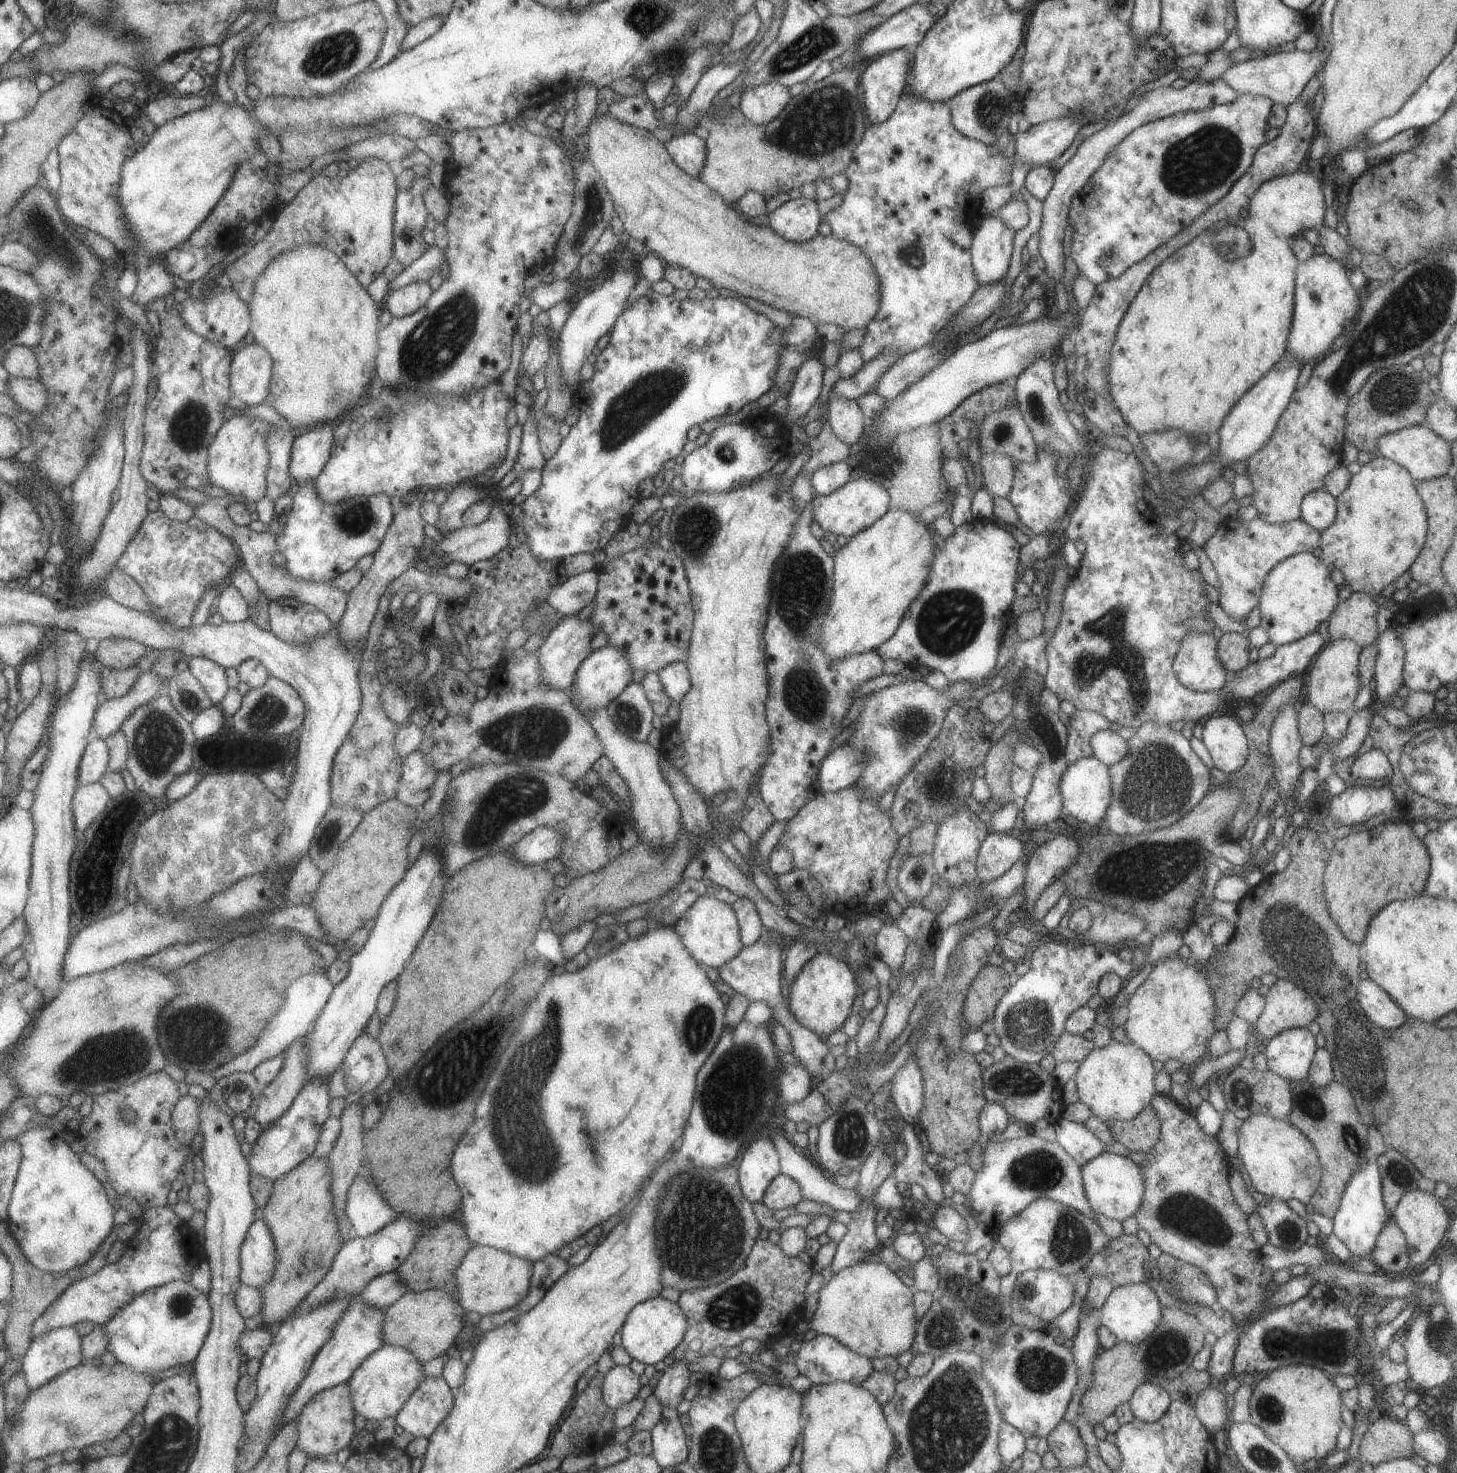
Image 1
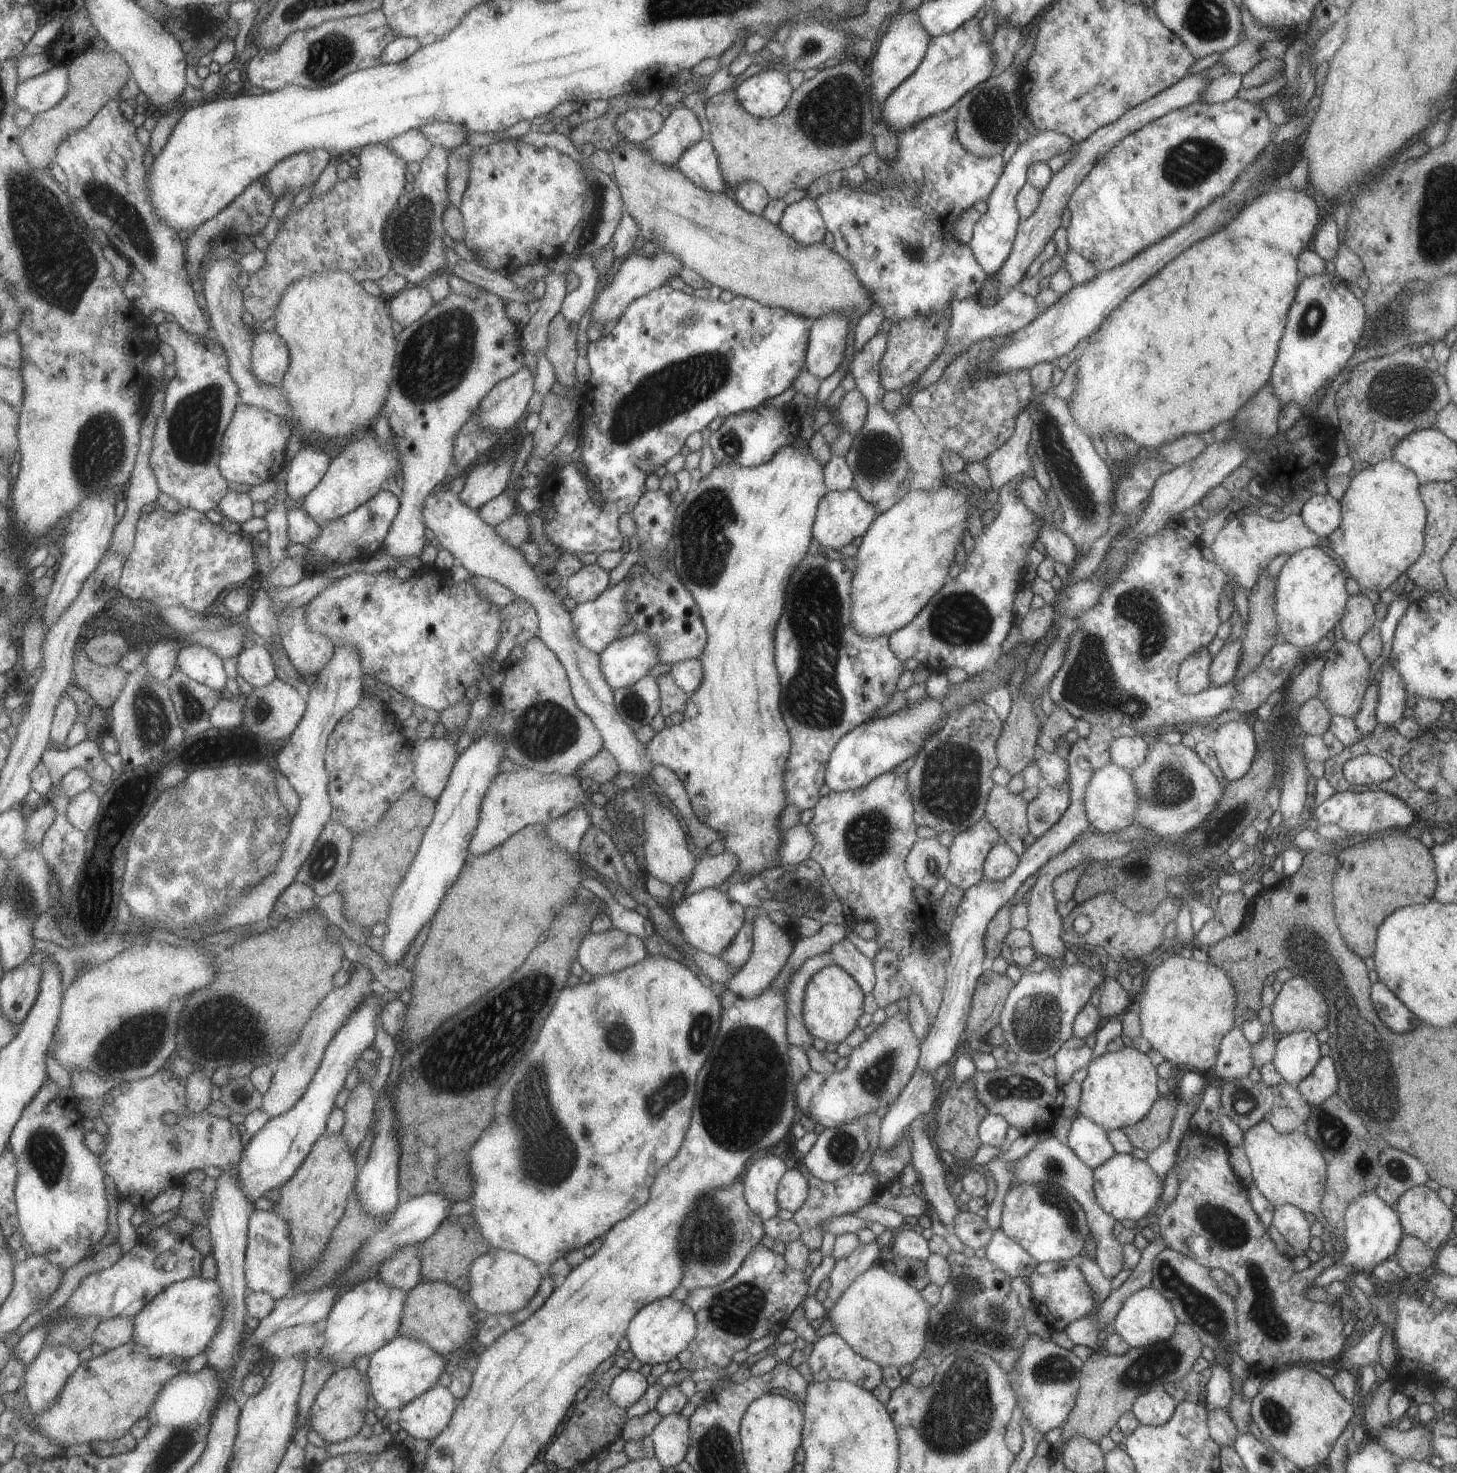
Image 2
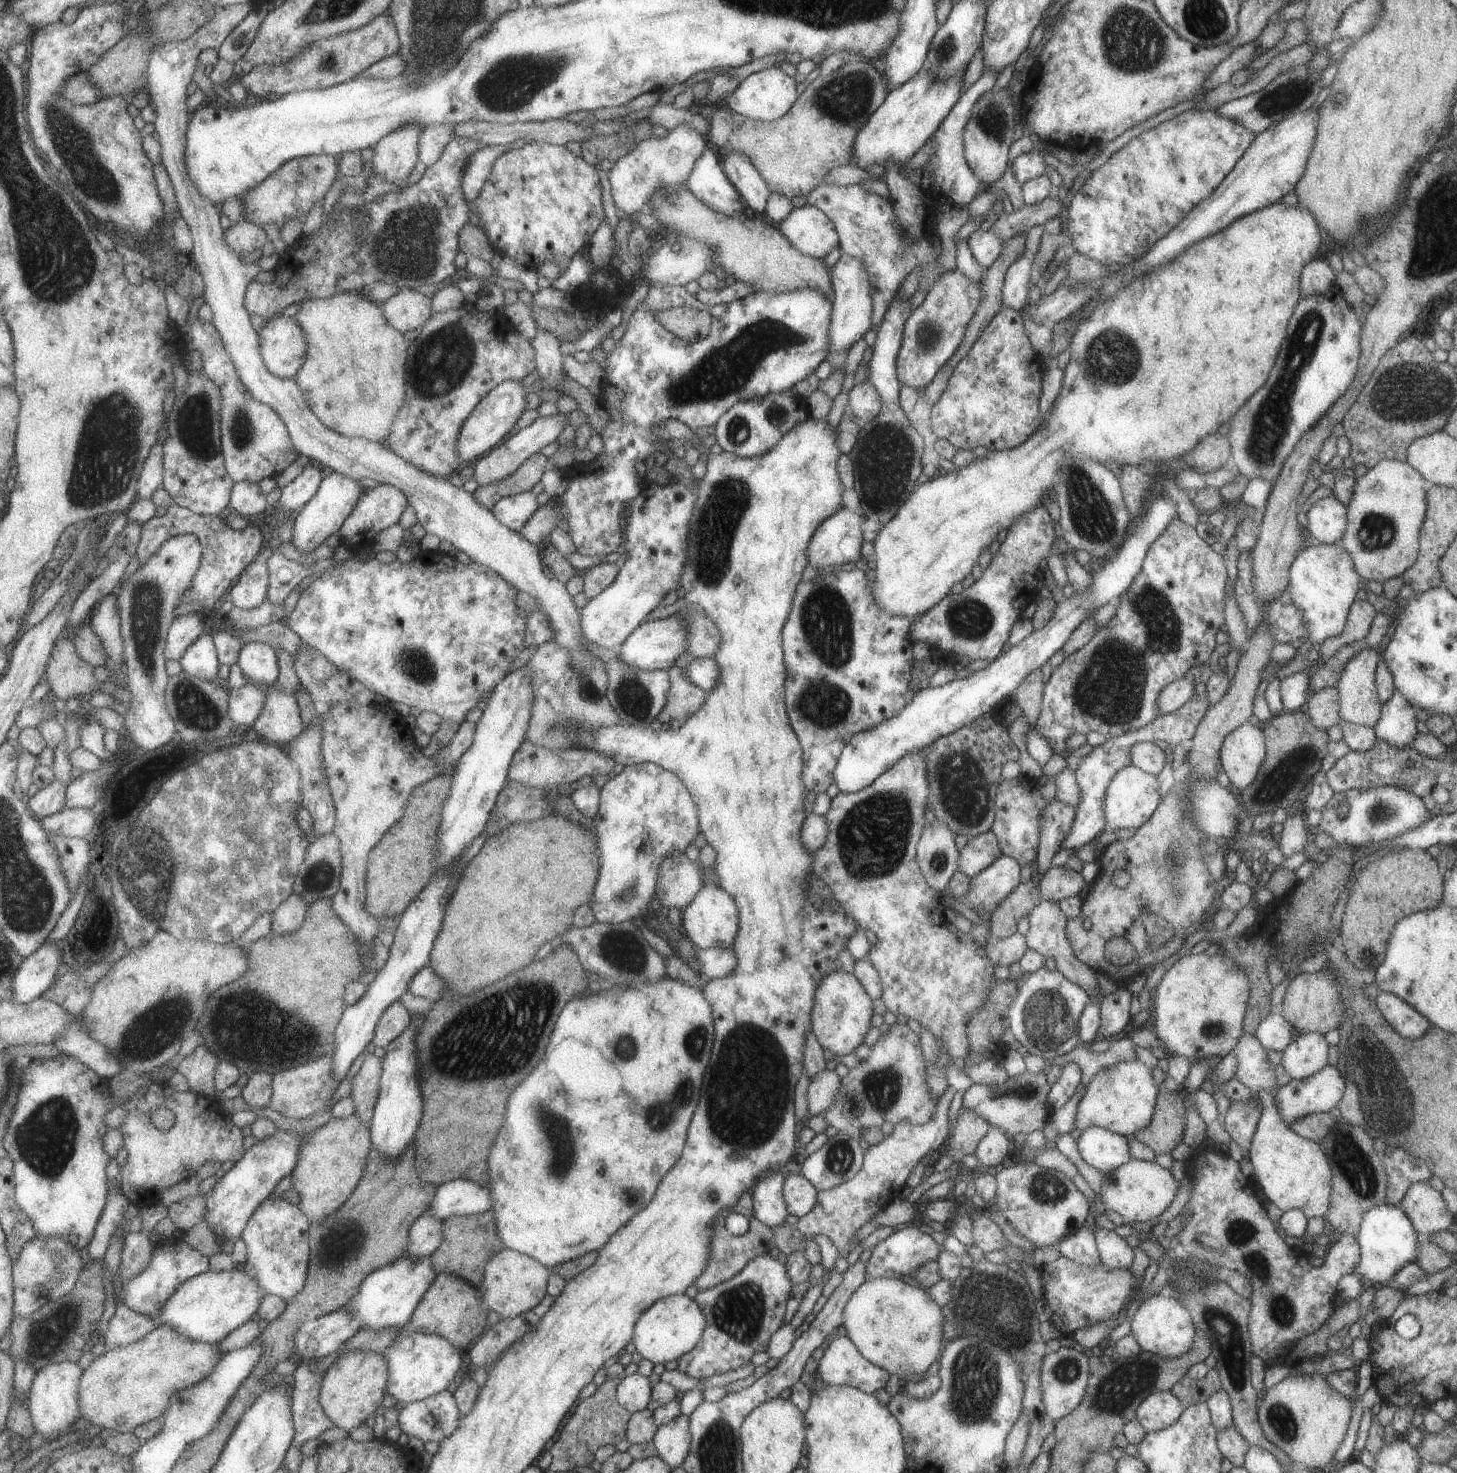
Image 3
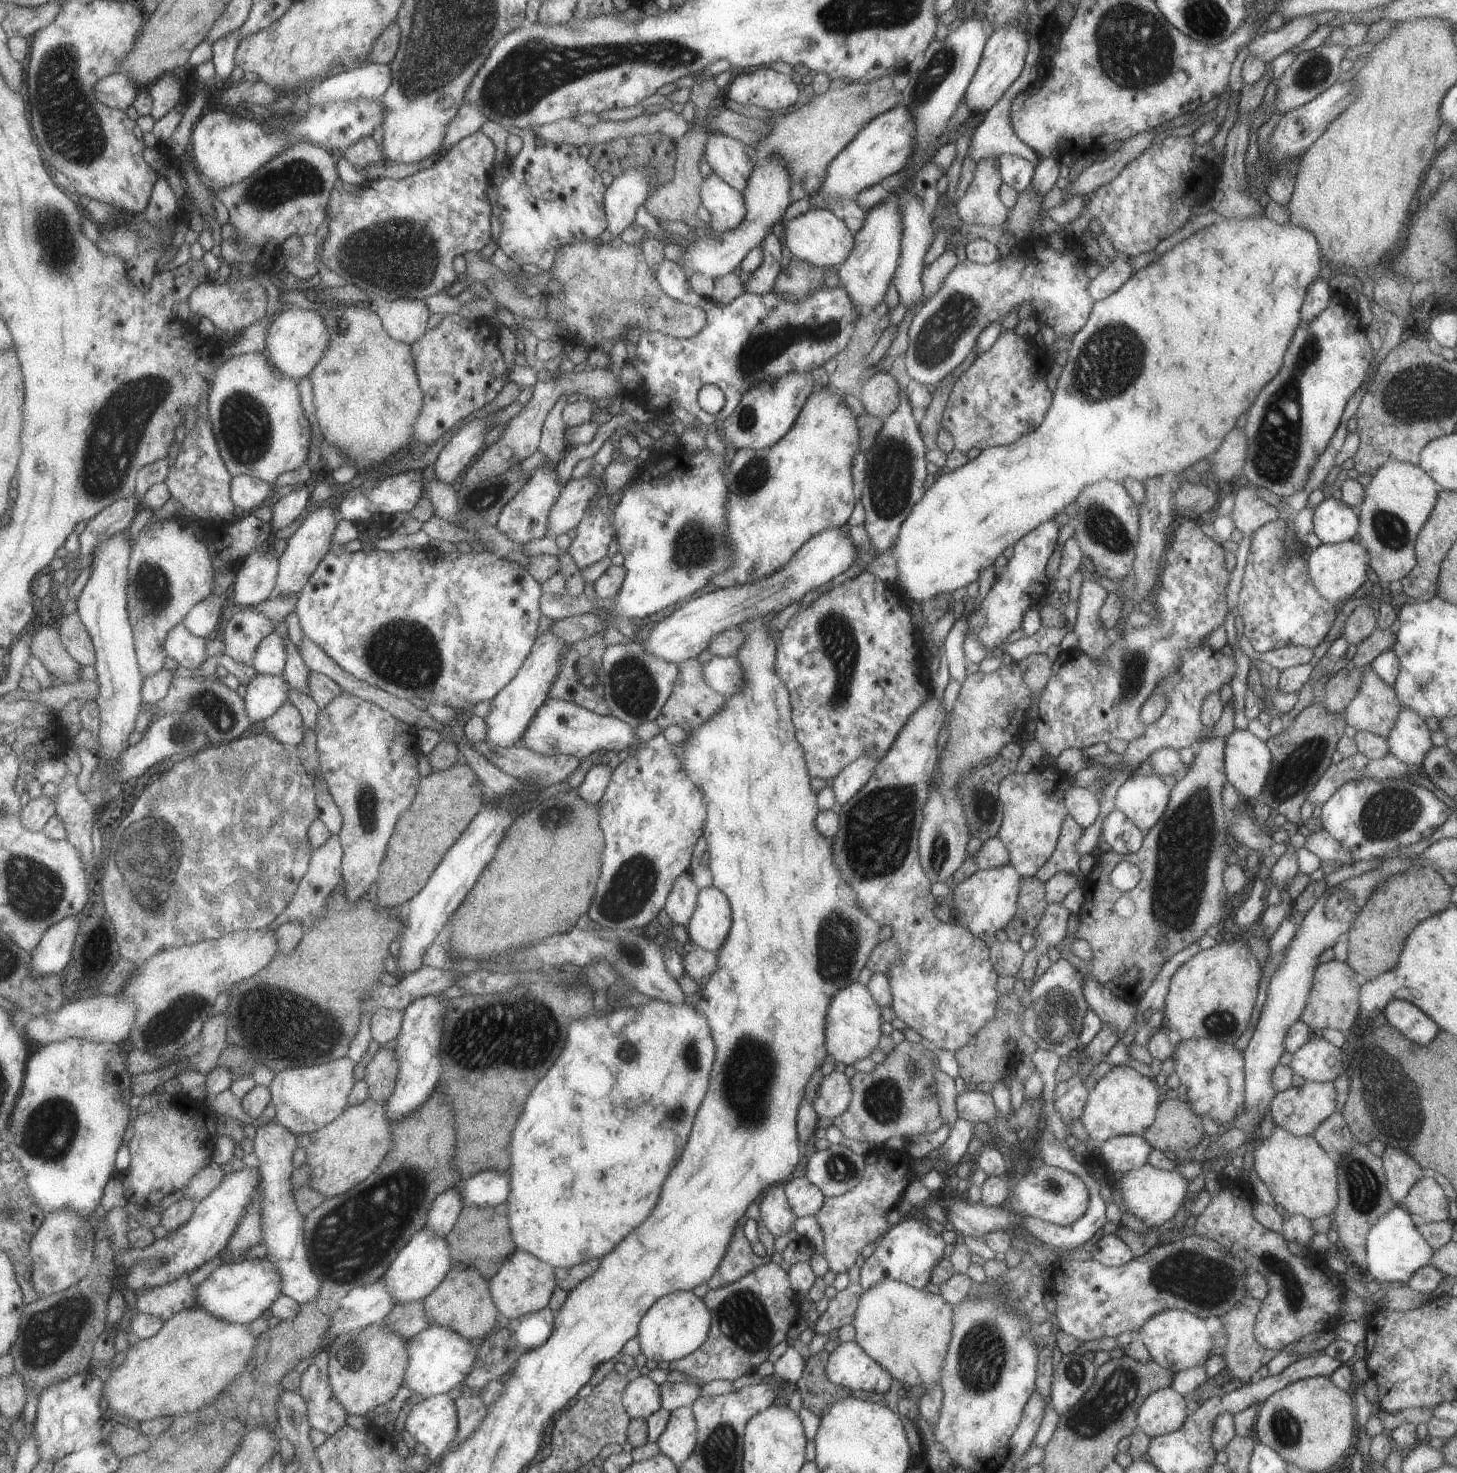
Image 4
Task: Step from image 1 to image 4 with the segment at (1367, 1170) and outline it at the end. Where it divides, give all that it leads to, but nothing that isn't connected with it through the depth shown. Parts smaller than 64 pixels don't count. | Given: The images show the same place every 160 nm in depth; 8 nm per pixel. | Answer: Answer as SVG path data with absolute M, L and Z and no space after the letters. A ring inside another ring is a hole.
M1396 1205L1387 1214L1379 1217L1371 1226L1366 1236L1366 1270L1367 1279L1380 1282L1407 1282L1419 1268L1430 1264L1433 1249L1414 1229L1412 1216L1402 1205Z

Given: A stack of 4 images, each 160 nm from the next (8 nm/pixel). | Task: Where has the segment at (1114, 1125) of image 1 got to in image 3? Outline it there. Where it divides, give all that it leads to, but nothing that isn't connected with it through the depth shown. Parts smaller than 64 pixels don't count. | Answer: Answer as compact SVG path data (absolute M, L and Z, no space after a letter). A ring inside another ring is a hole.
M1162 1089L1157 1094L1155 1111L1149 1124L1132 1136L1155 1154L1170 1153L1183 1137L1185 1107L1182 1097L1181 1091L1168 1092Z

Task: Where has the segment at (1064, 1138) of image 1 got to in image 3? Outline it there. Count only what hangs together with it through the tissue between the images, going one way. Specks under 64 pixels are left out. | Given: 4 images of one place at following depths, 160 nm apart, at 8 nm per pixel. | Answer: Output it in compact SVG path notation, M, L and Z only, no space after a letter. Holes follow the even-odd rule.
M1088 1127L1079 1133L1076 1146L1087 1165L1107 1173L1130 1160L1127 1137L1102 1127Z

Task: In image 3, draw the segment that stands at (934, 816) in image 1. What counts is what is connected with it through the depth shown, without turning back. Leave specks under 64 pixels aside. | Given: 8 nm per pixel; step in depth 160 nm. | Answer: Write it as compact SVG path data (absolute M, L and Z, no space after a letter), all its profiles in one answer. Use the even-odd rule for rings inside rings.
M992 713L937 738L932 750L925 754L927 809L955 835L973 838L990 831L996 789L1002 782L1001 766L1018 759L1019 752L1009 738L1007 727L1000 725Z

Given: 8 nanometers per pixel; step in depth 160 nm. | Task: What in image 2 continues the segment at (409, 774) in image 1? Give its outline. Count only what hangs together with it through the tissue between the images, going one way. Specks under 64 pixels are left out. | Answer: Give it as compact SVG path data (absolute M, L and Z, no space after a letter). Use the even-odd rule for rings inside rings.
M449 735L439 740L417 738L412 743L411 752L415 758L415 790L437 801L447 788L448 780L460 758L456 740Z

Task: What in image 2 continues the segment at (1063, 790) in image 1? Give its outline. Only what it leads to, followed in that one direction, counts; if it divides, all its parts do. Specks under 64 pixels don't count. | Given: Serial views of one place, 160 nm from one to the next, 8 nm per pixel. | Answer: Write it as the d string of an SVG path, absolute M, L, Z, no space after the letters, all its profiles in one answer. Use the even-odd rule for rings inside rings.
M1111 762L1094 770L1086 786L1084 809L1092 830L1101 833L1112 833L1128 827L1134 820L1139 806L1139 795L1135 783L1127 769Z

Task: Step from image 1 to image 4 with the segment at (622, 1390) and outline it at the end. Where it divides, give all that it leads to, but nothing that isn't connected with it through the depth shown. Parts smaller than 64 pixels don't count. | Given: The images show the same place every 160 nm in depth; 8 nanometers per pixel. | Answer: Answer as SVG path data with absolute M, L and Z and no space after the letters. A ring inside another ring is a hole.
M639 1375L624 1388L622 1405L630 1419L646 1419L661 1409L659 1385Z

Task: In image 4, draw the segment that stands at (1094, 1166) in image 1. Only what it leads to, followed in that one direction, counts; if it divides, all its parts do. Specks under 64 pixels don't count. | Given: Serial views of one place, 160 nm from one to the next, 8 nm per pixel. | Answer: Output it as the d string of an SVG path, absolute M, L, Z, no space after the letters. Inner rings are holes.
M1145 1163L1122 1173L1120 1193L1127 1210L1134 1214L1145 1228L1156 1228L1175 1216L1175 1211L1179 1210L1181 1200L1187 1194L1187 1182L1177 1170L1166 1171Z

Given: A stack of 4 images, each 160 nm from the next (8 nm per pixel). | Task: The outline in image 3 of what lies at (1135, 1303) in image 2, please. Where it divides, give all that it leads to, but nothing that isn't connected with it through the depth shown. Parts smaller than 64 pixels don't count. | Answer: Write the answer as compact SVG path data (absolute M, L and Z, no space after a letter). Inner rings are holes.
M1165 1293L1147 1295L1135 1310L1129 1330L1135 1342L1139 1344L1140 1350L1156 1358L1177 1358L1185 1354L1191 1348L1191 1342L1196 1336L1189 1312L1173 1296Z

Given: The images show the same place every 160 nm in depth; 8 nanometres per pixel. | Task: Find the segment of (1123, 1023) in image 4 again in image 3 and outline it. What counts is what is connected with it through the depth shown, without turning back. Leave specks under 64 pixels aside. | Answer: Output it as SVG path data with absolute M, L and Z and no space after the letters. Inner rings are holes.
M1041 899L1040 902L1029 912L1029 929L1024 936L1025 943L1028 949L1037 952L1043 956L1043 959L1053 959L1056 964L1056 970L1061 972L1069 982L1077 984L1079 988L1083 988L1087 992L1087 996L1093 1000L1094 1003L1099 1002L1102 996L1097 994L1097 980L1095 980L1094 971L1085 964L1079 962L1077 958L1071 953L1071 946L1067 941L1066 936L1066 920L1063 912L1057 907L1058 902Z

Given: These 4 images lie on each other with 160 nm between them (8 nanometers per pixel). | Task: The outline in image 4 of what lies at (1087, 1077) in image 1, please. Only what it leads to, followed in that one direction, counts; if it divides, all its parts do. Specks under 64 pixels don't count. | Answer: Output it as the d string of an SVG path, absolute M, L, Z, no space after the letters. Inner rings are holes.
M1124 1064L1112 1066L1088 1091L1079 1120L1090 1143L1104 1141L1115 1135L1141 1135L1153 1122L1161 1098L1162 1090L1153 1079L1144 1077Z

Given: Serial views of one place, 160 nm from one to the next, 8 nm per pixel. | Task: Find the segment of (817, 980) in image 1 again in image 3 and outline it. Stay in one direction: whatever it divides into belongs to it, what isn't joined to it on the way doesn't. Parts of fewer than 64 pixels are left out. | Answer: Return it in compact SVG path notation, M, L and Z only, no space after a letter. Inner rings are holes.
M836 969L822 978L815 991L810 1012L810 1032L823 1049L840 1057L854 1052L863 1043L863 1037L871 1027L873 1014L872 1000L857 978L851 973Z

